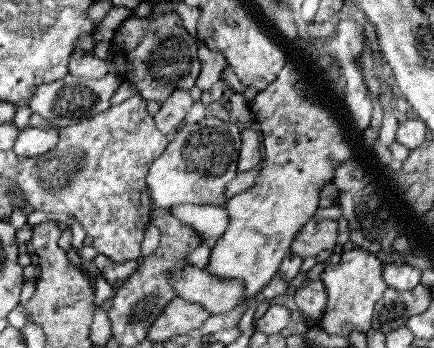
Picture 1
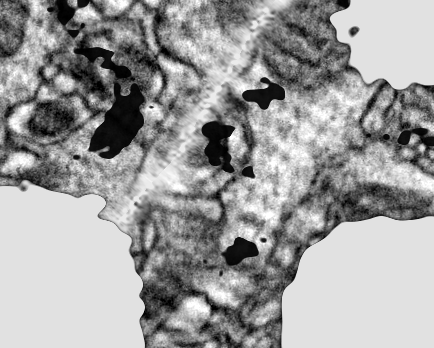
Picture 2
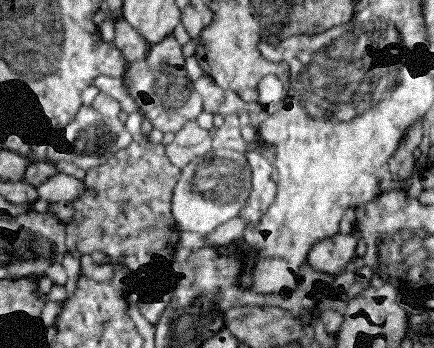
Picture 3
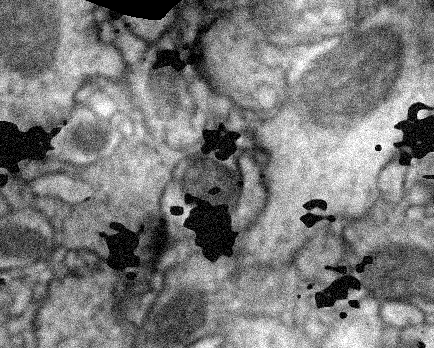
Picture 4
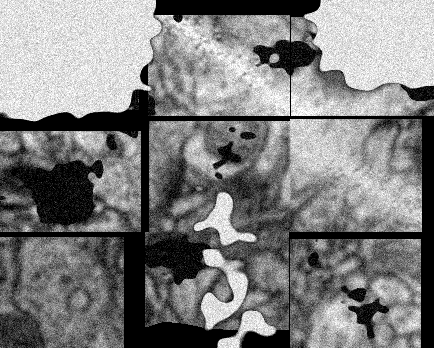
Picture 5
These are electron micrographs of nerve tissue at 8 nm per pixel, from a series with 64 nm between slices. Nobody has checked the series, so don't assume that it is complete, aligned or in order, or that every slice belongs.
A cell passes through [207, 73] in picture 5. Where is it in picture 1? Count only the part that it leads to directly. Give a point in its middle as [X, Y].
[173, 112]

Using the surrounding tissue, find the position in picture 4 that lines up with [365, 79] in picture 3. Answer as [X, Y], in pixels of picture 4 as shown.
[360, 90]

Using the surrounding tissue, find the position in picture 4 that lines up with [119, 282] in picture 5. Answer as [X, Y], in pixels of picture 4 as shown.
[139, 339]

